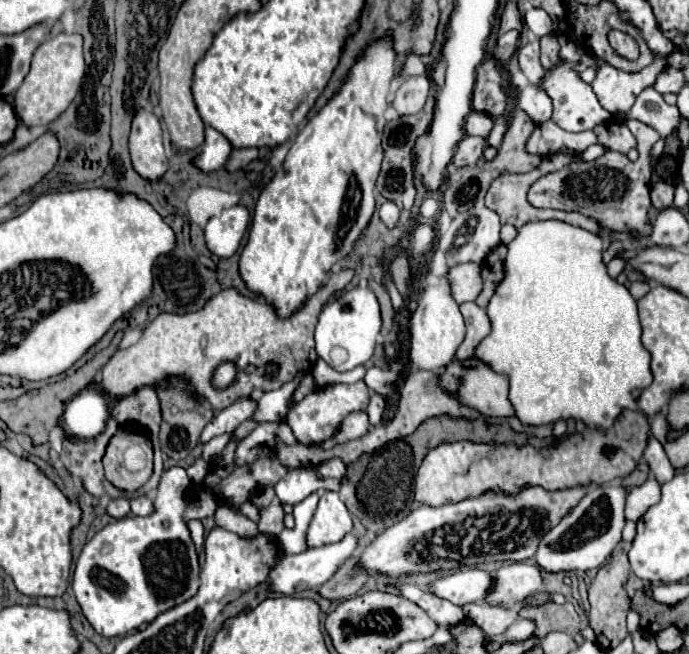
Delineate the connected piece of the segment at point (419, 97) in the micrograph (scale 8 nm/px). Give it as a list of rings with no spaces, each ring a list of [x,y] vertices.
[[[411,76],[405,78],[401,88],[395,92],[395,98],[391,106],[397,110],[397,114],[417,114],[429,94],[429,78],[423,76]]]

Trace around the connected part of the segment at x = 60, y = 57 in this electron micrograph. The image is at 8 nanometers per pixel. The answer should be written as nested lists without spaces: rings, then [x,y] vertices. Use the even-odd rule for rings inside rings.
[[[57,34],[47,38],[33,54],[31,70],[15,92],[15,112],[25,126],[47,126],[73,102],[85,76],[83,38],[79,34]]]

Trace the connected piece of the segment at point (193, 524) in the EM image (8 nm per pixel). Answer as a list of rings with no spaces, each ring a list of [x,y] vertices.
[[[189,520],[187,526],[189,526],[189,530],[191,530],[191,536],[193,536],[193,542],[195,542],[195,546],[197,546],[197,552],[201,552],[201,550],[203,550],[203,542],[205,542],[201,520]]]

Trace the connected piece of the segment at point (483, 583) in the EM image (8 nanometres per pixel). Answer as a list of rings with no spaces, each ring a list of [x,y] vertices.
[[[465,566],[443,578],[437,578],[425,586],[425,590],[437,598],[449,600],[455,606],[471,602],[485,602],[485,596],[493,588],[493,574],[479,567]]]

